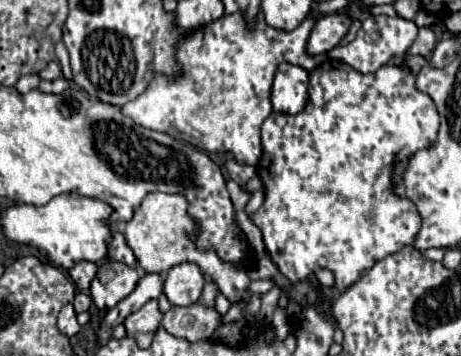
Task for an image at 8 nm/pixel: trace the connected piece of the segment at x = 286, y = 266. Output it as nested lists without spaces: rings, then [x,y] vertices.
[[[324,61],[320,67],[316,67],[312,73],[310,73],[310,85],[308,85],[308,103],[306,107],[298,113],[298,115],[284,115],[284,113],[272,113],[266,123],[262,123],[262,157],[260,157],[260,163],[256,165],[256,173],[258,177],[262,179],[262,185],[264,185],[264,203],[262,207],[250,215],[252,223],[262,231],[262,239],[264,239],[264,245],[266,245],[266,251],[270,255],[270,259],[276,263],[276,267],[280,269],[282,275],[286,275],[292,283],[294,281],[302,281],[306,279],[310,273],[318,271],[318,269],[330,269],[336,277],[336,287],[340,291],[344,291],[346,287],[354,285],[358,281],[358,277],[362,277],[370,267],[374,267],[374,263],[386,259],[388,255],[392,253],[398,253],[402,247],[414,243],[418,231],[420,231],[420,225],[422,225],[422,219],[418,215],[418,209],[412,207],[412,201],[406,199],[406,197],[400,197],[394,193],[394,183],[392,183],[392,171],[394,171],[394,163],[400,155],[400,151],[404,147],[410,149],[410,153],[430,145],[434,139],[436,139],[436,133],[438,133],[438,111],[432,103],[432,99],[422,93],[420,89],[416,89],[416,75],[408,69],[408,67],[396,67],[396,65],[384,65],[380,67],[374,77],[372,77],[372,83],[368,81],[366,75],[362,75],[360,71],[354,71],[350,65],[342,63],[342,61]]]

